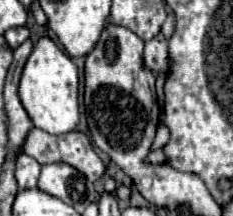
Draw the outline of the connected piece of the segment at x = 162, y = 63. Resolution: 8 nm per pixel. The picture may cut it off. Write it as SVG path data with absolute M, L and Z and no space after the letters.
M159 33L151 41L145 43L145 67L153 75L169 75L171 73L171 61L169 61L169 47L167 39Z

